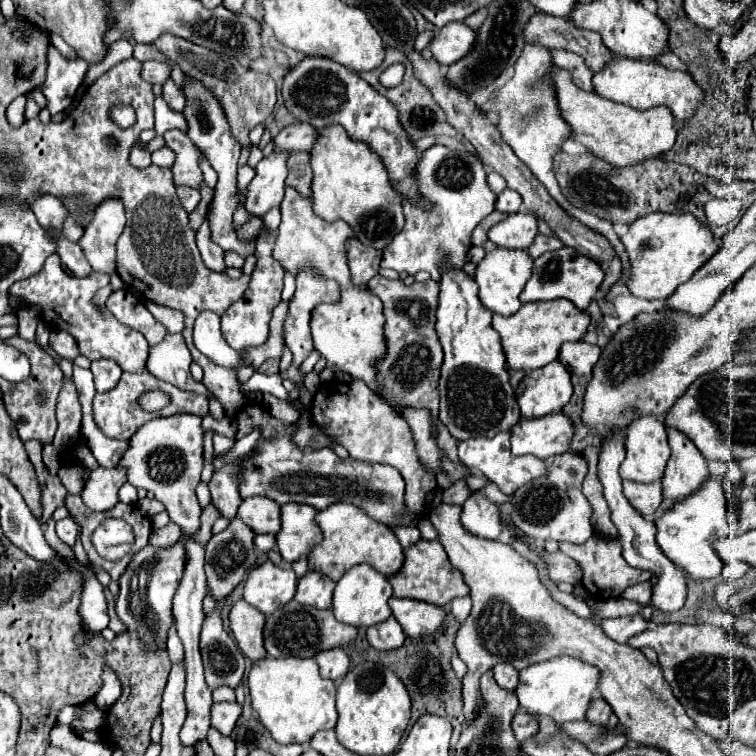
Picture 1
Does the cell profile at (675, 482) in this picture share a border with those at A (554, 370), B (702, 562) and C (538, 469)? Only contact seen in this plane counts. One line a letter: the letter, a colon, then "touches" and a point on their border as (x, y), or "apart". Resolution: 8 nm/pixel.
A: apart
B: touches (694, 491)
C: apart

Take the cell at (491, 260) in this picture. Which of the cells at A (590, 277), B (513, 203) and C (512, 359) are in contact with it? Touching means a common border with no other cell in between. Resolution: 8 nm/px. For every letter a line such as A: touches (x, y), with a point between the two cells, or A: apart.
A: touches (527, 282)
B: apart
C: touches (508, 315)

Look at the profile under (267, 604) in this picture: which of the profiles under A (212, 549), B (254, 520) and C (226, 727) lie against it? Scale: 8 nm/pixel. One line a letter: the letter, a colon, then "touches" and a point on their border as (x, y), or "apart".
A: touches (250, 571)
B: apart
C: apart

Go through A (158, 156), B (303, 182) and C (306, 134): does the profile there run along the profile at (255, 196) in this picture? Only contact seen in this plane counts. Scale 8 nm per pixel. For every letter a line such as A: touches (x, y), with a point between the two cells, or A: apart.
A: apart
B: touches (286, 169)
C: touches (283, 149)

